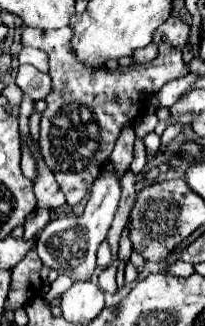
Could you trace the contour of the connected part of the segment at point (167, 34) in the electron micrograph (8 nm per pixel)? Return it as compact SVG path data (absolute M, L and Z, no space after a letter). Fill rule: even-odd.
M171 16L155 30L153 42L159 46L159 56L155 60L119 68L115 72L107 68L103 68L103 72L91 72L91 68L75 64L75 60L71 60L71 52L67 52L67 40L71 40L69 26L55 32L39 32L39 28L27 26L23 28L21 44L39 48L49 56L49 76L53 88L45 96L47 110L41 114L39 146L69 206L77 206L89 194L89 188L95 182L101 166L113 152L121 128L129 120L143 114L149 94L159 92L165 82L189 74L189 68L181 58L187 38L189 26L183 20Z

